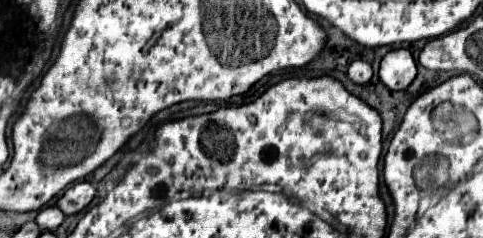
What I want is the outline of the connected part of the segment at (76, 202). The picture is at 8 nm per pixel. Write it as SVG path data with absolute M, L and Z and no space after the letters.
M88 181L82 183L74 183L72 187L68 187L64 191L64 195L58 199L58 207L66 213L66 215L74 215L80 213L84 207L88 207L92 203L92 199L96 197L96 187Z

